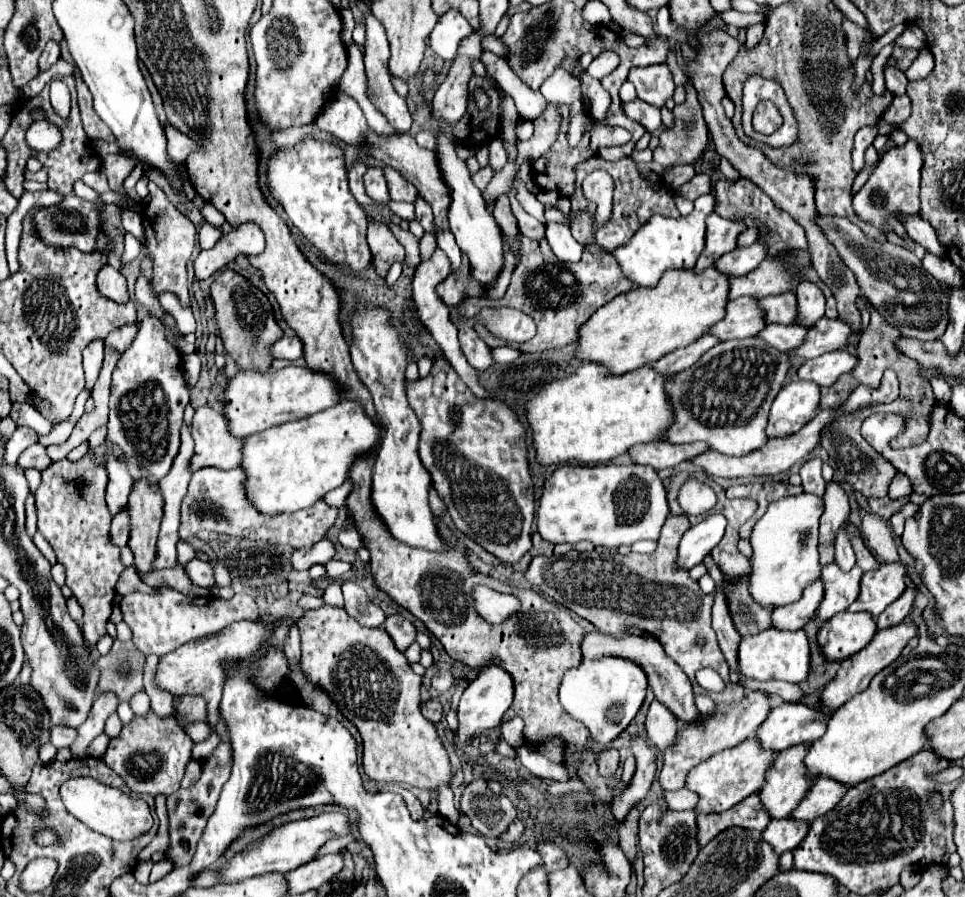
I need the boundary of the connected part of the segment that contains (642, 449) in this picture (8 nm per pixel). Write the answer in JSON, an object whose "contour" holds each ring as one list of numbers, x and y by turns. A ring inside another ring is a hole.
{"contour":[[651,441,651,443,633,445,627,451,627,455,637,465,651,465,653,469,661,471,667,467,675,467,683,461,689,461,703,451,709,451,709,447,705,447,705,443,673,445,673,443,665,443,665,441]]}

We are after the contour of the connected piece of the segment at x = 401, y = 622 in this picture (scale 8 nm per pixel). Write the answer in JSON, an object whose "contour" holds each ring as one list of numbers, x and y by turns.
{"contour":[[391,615,385,621,385,631,391,635,399,651,405,651,417,639,417,629,403,615]]}

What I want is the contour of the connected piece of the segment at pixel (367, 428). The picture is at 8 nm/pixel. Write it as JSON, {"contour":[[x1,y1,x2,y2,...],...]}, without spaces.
{"contour":[[339,401,309,419,249,435,243,443,241,461,247,499,265,515,313,507,327,491,339,487,347,479,349,467,359,455,379,447,381,437,383,427,375,425,375,421,365,415,363,407,353,401]]}

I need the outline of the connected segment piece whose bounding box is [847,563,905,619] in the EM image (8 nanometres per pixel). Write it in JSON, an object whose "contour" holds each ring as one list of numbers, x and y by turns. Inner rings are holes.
{"contour":[[885,563,877,571,863,573,861,591,855,603,847,611,867,611,871,617,879,617,899,595,905,591,905,567,903,563]]}

